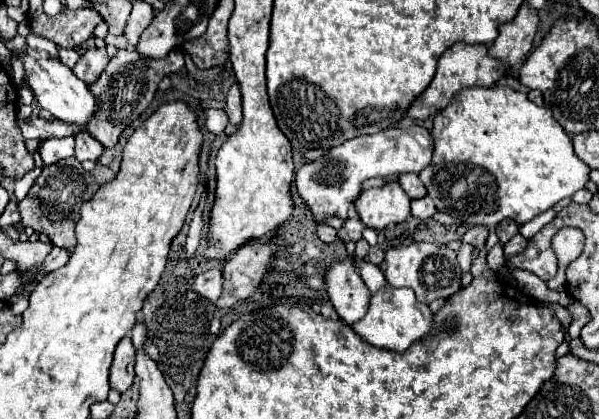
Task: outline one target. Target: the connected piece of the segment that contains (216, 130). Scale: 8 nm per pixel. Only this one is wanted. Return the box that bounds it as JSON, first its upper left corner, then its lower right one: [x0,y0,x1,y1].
[203,109,229,135]

